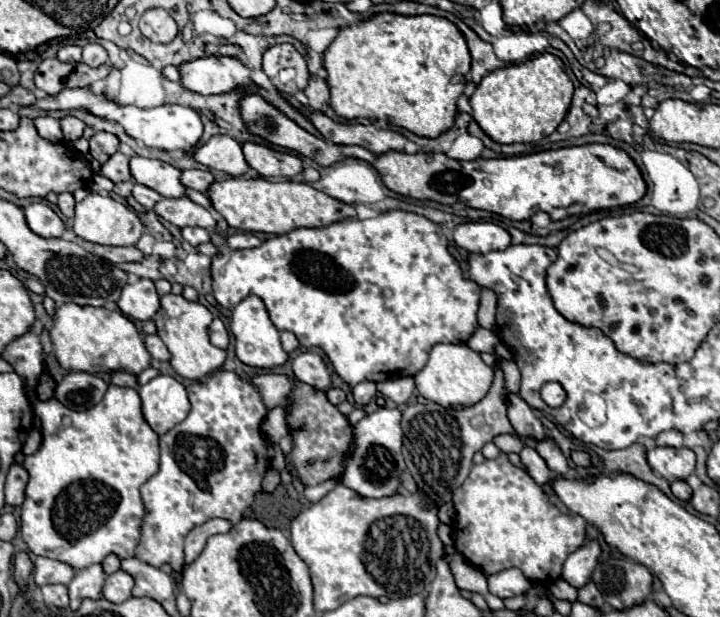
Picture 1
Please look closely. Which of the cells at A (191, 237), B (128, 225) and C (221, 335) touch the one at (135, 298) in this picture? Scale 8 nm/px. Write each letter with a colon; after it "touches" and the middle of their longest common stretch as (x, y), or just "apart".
A: apart
B: apart
C: apart

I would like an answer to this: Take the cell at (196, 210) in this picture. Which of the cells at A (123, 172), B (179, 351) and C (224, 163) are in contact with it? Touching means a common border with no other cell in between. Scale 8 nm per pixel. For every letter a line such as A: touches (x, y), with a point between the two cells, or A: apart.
A: apart
B: apart
C: apart

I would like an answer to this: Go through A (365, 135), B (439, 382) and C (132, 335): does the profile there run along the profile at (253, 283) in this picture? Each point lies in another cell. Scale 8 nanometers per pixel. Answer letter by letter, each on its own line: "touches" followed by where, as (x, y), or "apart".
A: apart
B: touches (430, 351)
C: apart

